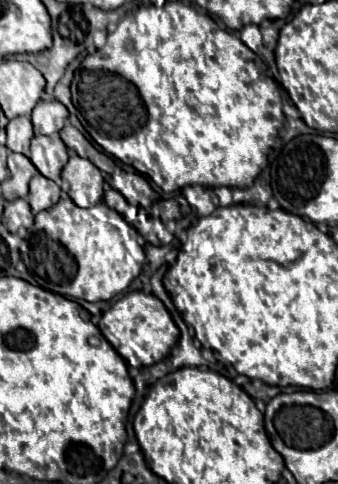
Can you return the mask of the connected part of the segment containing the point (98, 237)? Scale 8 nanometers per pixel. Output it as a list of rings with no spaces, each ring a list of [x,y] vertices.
[[[62,196],[60,202],[54,204],[50,210],[38,212],[34,226],[28,230],[26,240],[28,240],[30,250],[34,252],[30,258],[28,272],[34,276],[38,286],[42,286],[50,292],[62,294],[66,298],[88,300],[88,302],[112,300],[114,296],[118,296],[122,290],[128,288],[128,284],[140,274],[140,270],[144,266],[145,252],[138,243],[138,237],[138,232],[104,202],[100,202],[92,208],[78,208],[68,196]]]

